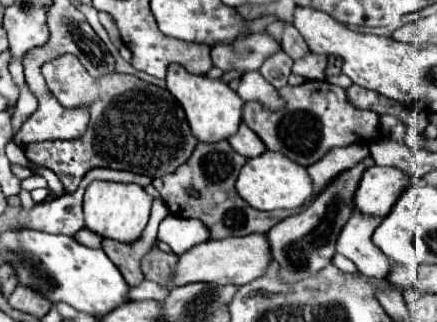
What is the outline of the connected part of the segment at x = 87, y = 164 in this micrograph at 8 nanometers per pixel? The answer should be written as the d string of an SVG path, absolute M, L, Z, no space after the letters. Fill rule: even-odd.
M62 54L48 60L42 66L42 74L50 92L58 94L58 102L62 106L72 108L78 104L88 104L92 114L88 130L82 138L24 146L28 160L56 172L66 192L74 192L80 178L94 166L132 170L152 178L170 174L192 156L198 144L180 102L176 102L176 98L172 98L172 94L168 94L164 88L148 84L132 74L118 72L96 80L72 54Z

